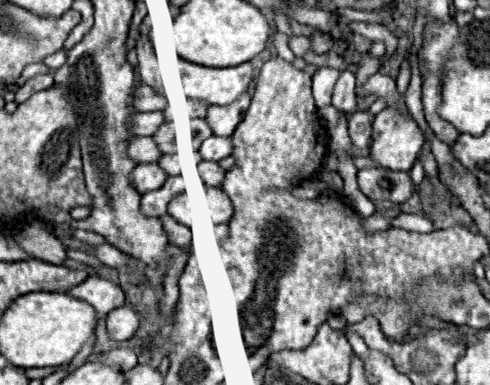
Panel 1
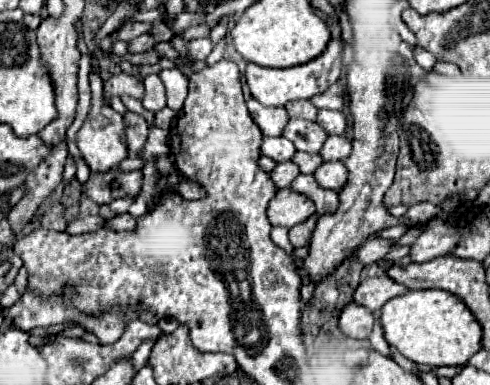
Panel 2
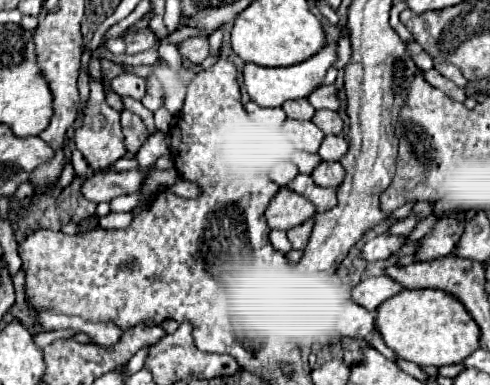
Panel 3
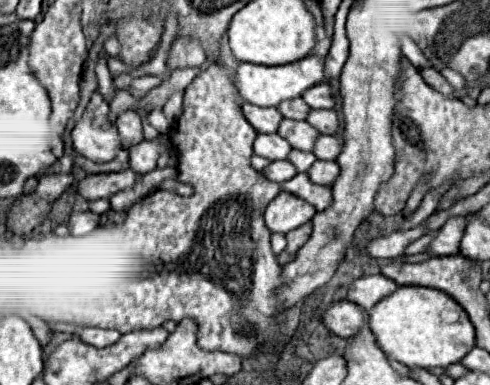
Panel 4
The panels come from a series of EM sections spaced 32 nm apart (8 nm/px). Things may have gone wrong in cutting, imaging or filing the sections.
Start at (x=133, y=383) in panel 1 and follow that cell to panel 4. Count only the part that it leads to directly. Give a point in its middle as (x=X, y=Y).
(x=324, y=381)

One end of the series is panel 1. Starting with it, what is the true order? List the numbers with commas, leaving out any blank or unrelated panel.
1, 2, 3, 4

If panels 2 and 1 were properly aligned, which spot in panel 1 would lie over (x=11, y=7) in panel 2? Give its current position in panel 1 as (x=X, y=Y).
(x=485, y=6)

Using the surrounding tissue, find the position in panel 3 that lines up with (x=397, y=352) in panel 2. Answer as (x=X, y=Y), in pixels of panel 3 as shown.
(x=397, y=352)

